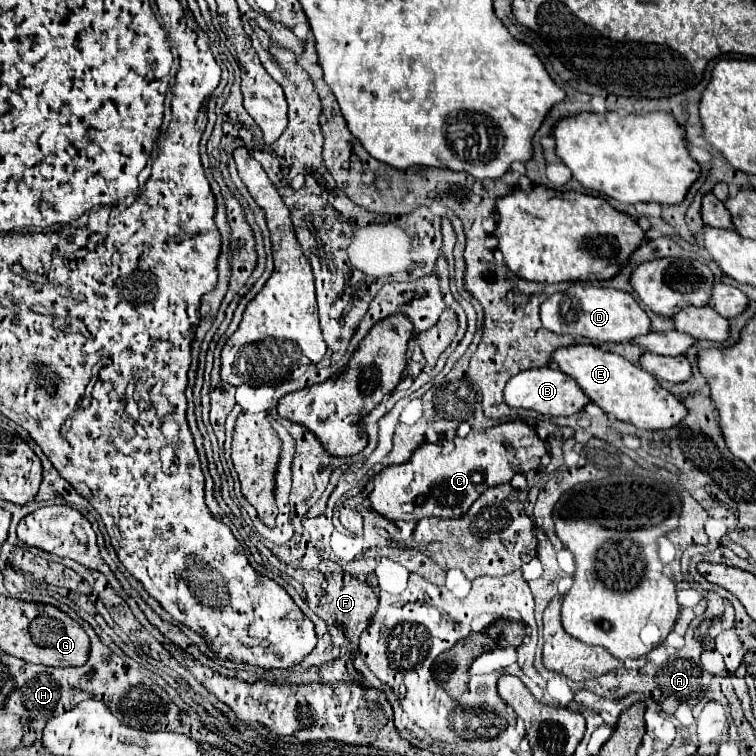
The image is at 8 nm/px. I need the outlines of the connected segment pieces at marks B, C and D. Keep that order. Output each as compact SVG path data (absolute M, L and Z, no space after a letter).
M549 367L527 369L523 373L517 373L507 381L503 397L509 407L533 409L543 415L573 415L589 403L589 397L581 391L581 387L571 377L563 375L559 369L549 369Z
M509 421L485 431L471 431L465 439L455 437L447 449L445 445L431 445L425 443L415 449L413 457L403 465L391 465L383 469L375 477L375 487L369 493L371 509L379 515L387 517L389 521L419 521L423 517L443 517L443 519L457 519L467 513L473 501L493 485L509 483L517 473L535 471L541 465L541 457L545 455L545 443L539 439L533 427L523 421Z
M573 283L567 291L551 295L541 305L541 321L543 327L553 333L569 333L599 343L605 341L627 343L633 337L645 335L651 329L647 313L639 307L639 303L629 293L609 287L593 287L585 283Z

